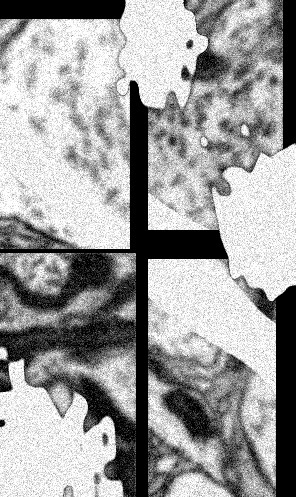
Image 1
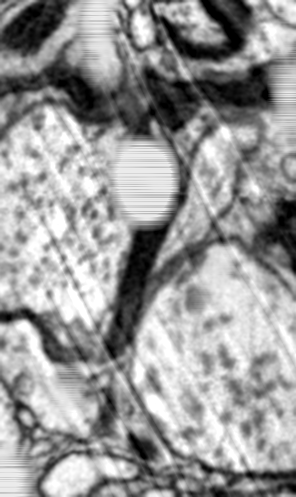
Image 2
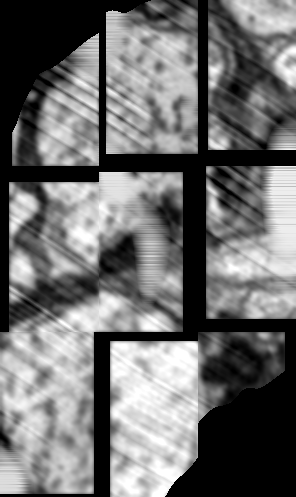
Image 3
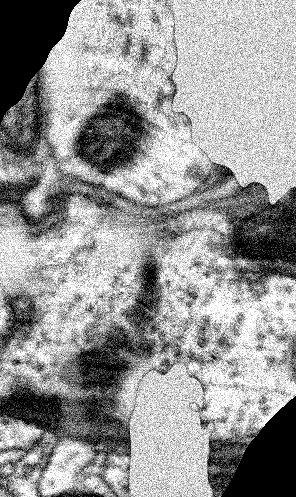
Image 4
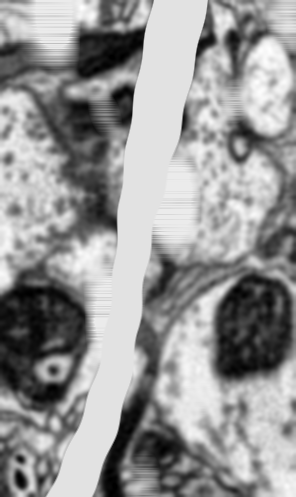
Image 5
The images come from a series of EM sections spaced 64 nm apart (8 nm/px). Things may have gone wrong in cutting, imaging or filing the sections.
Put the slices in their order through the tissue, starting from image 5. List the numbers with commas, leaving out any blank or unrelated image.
5, 4, 3, 2, 1

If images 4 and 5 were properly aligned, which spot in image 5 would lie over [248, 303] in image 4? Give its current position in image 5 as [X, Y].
[19, 256]

